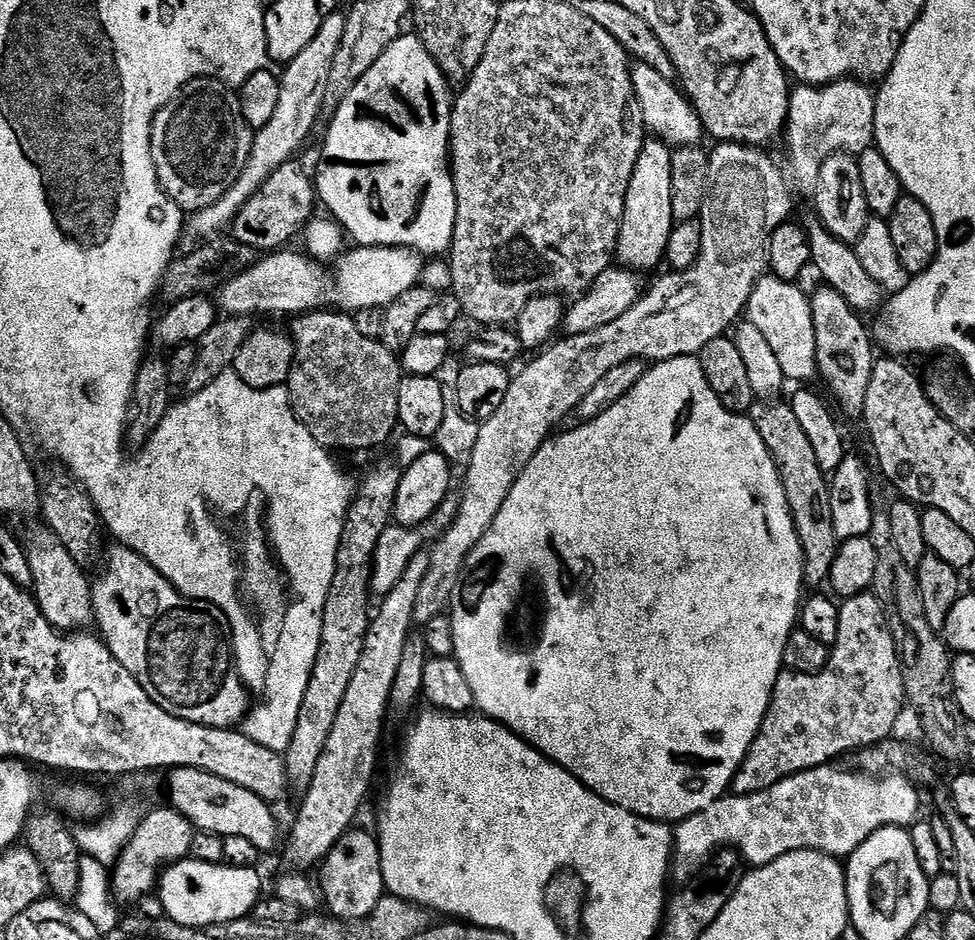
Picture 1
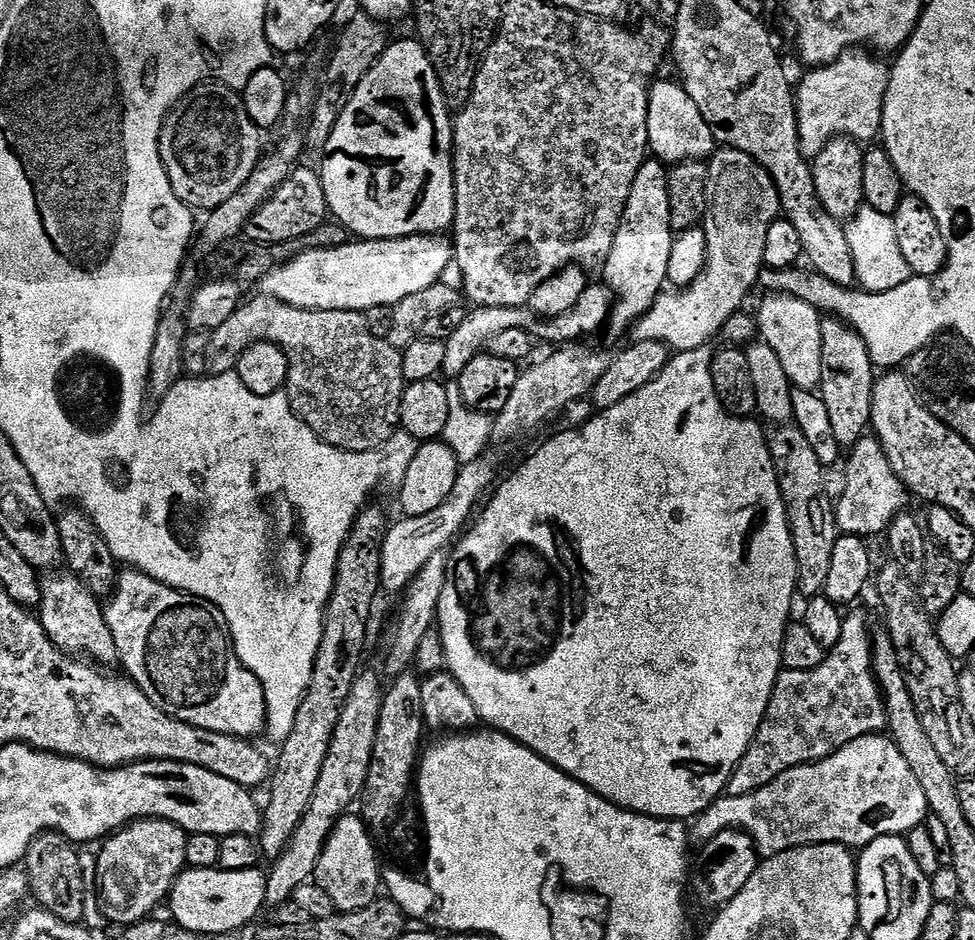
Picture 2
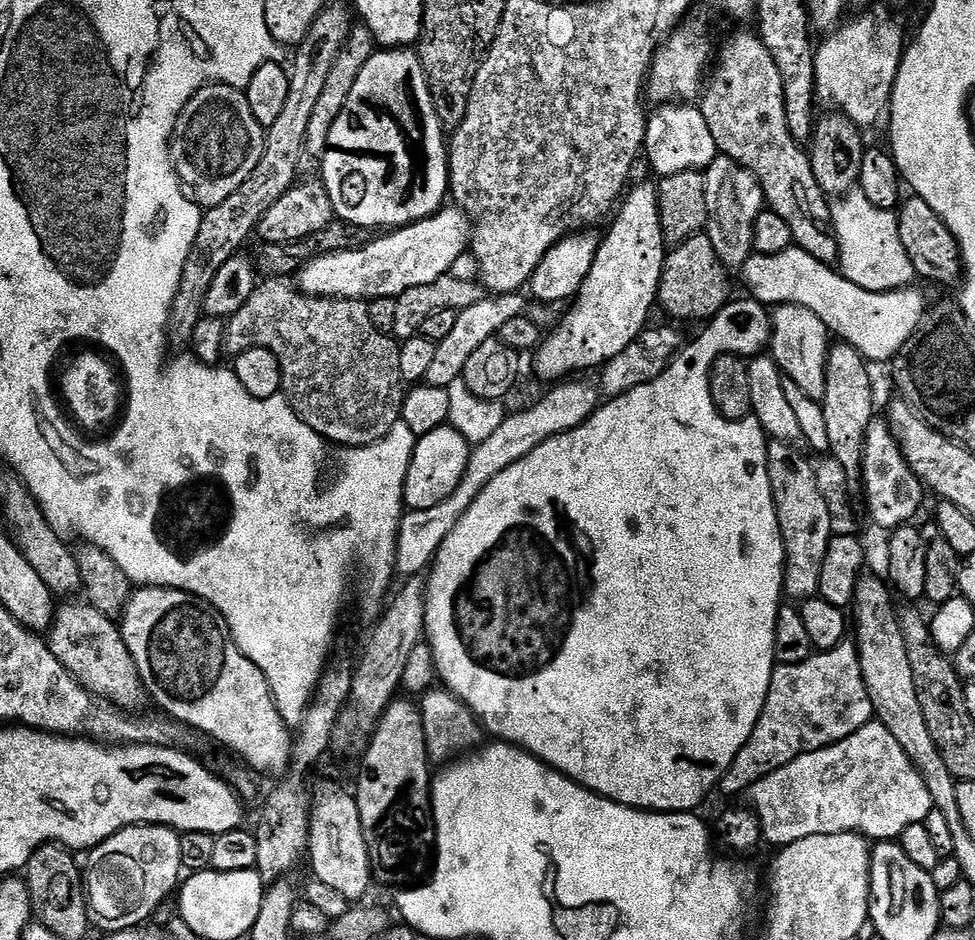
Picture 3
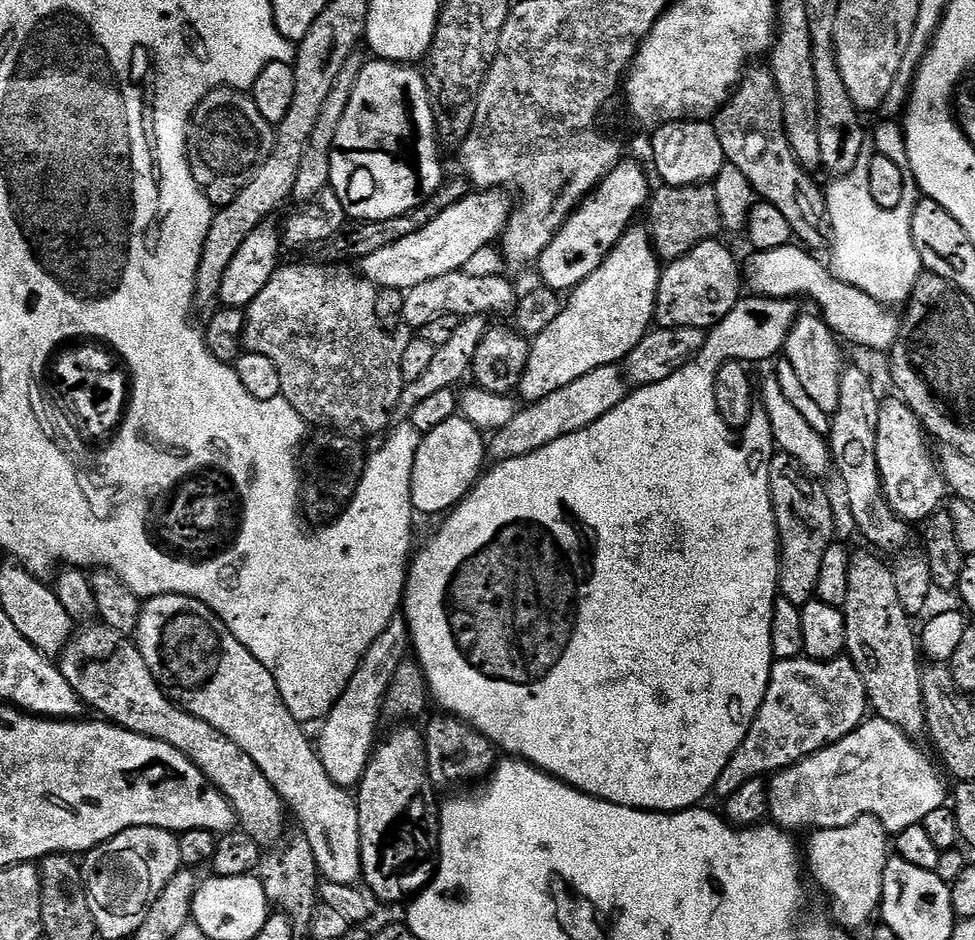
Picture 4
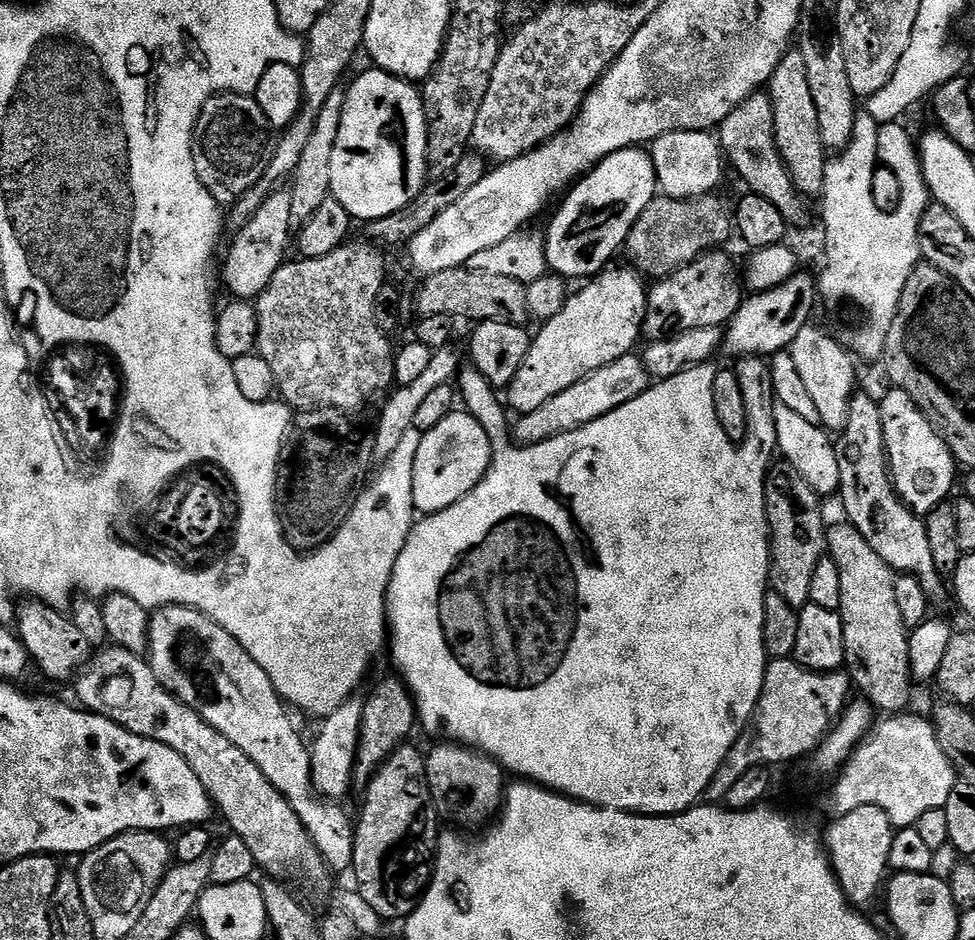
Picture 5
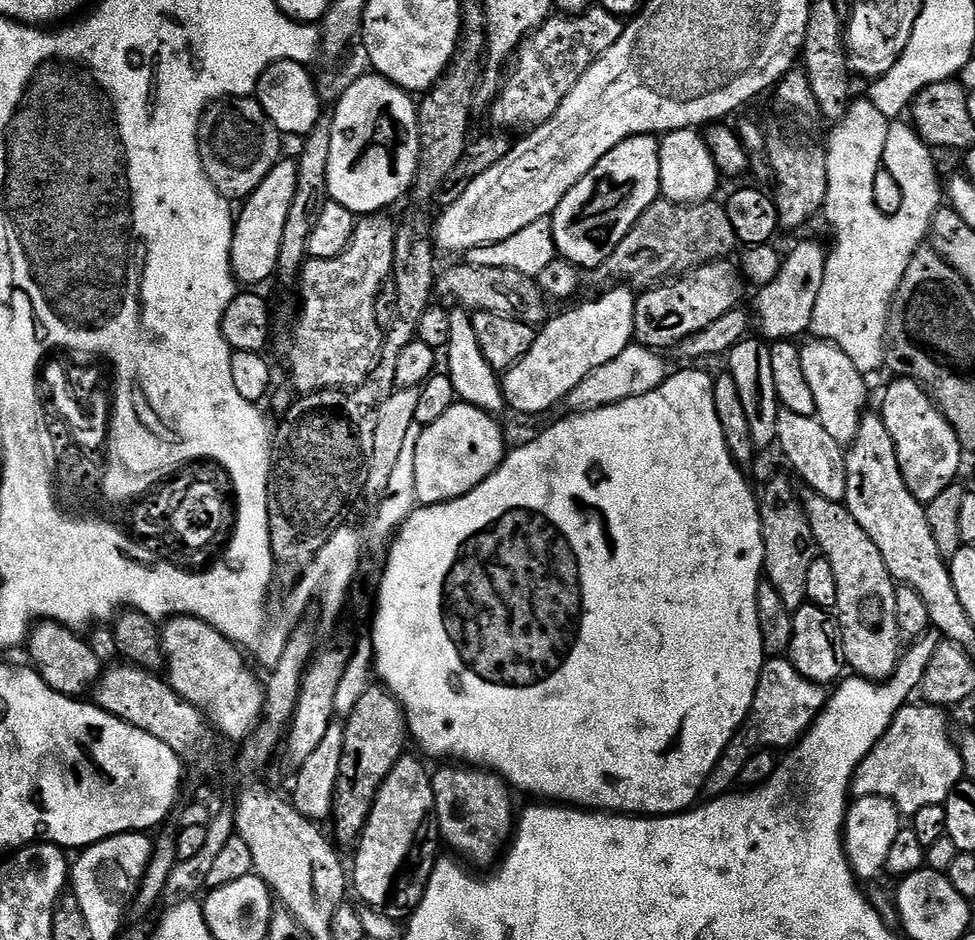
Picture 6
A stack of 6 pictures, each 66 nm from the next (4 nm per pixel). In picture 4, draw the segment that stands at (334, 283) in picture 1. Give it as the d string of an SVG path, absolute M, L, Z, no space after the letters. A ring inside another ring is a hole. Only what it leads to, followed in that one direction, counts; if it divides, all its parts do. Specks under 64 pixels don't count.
M476 190L450 206L434 222L422 226L410 238L402 238L402 242L394 242L394 246L386 246L378 250L378 254L370 254L359 261L358 268L363 279L368 280L377 289L398 288L407 290L418 286L418 282L430 282L430 278L438 278L442 274L459 272L466 262L478 250L489 247L501 237L508 225L510 204L503 191Z

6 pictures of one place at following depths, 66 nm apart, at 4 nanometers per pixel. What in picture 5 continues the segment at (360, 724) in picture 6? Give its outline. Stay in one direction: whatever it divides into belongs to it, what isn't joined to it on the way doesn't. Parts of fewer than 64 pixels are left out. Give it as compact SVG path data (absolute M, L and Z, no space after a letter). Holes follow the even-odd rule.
M399 677L384 679L369 697L365 697L359 746L356 748L356 758L352 765L352 783L355 789L367 789L377 770L407 741L405 739L417 722L415 700L403 679Z

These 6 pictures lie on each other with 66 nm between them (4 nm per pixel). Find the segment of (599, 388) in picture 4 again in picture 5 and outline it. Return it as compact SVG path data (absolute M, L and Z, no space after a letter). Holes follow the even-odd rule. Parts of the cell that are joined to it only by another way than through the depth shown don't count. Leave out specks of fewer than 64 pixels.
M629 354L610 362L610 366L602 366L602 370L594 370L586 374L570 390L562 390L562 394L554 394L550 402L545 402L543 406L538 406L538 410L530 410L519 417L520 420L514 424L514 439L519 445L537 444L543 440L554 438L558 434L566 434L575 428L586 426L638 398L650 386L650 377L643 359L639 355Z

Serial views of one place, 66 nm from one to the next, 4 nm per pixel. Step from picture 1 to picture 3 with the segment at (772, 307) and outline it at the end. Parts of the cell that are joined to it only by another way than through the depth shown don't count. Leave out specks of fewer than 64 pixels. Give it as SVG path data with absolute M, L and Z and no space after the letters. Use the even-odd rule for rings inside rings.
M781 304L772 312L772 342L770 355L781 373L799 386L812 400L823 401L826 394L826 362L830 333L818 314L810 314L797 304Z

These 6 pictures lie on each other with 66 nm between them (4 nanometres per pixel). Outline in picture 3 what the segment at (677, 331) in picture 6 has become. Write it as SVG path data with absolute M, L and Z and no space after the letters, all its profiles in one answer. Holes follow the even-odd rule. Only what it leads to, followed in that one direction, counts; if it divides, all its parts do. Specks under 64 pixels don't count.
M706 234L690 238L675 245L665 255L664 273L660 279L659 307L664 307L676 320L711 321L729 303L728 276L729 269L720 261L720 254L714 250L710 238Z

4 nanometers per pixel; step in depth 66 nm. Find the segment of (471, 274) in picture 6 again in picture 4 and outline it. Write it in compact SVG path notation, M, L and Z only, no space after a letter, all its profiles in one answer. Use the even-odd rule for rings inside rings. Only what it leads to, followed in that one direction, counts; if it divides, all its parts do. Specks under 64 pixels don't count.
M463 270L442 274L438 278L430 278L430 282L418 282L418 286L404 292L404 305L402 306L402 321L409 324L412 330L426 326L426 322L434 322L439 316L504 316L515 312L518 291L507 280L507 275L501 274L492 277L472 278Z

